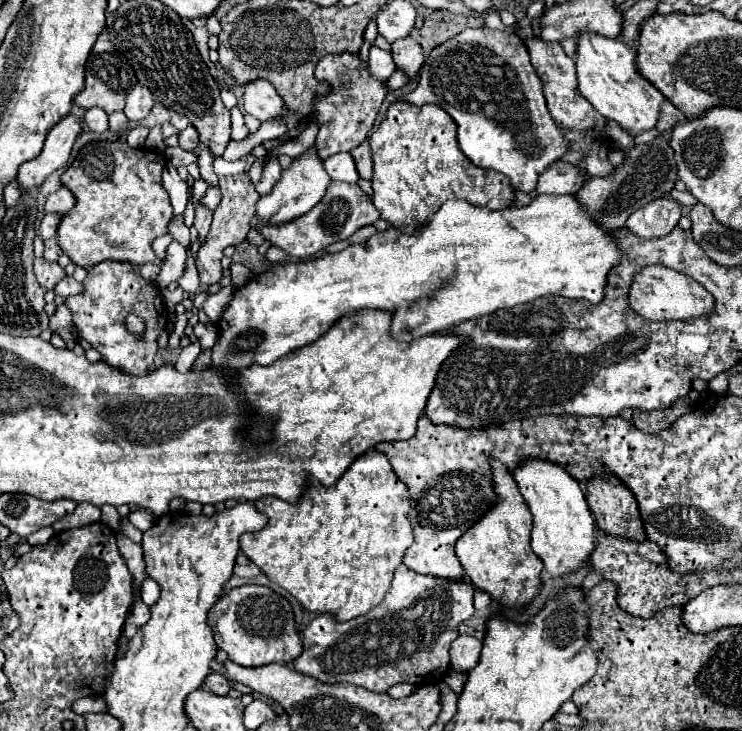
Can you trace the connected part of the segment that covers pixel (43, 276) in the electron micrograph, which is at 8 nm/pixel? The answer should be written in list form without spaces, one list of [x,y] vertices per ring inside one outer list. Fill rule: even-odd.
[[[35,258],[35,276],[37,276],[37,282],[45,288],[45,290],[51,290],[53,284],[57,284],[57,280],[65,278],[65,270],[57,264],[57,262],[49,262],[45,258]]]

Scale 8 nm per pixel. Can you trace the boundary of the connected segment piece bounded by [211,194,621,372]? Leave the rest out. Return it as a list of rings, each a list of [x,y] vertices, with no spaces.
[[[541,194],[535,196],[533,202],[525,208],[505,208],[505,210],[497,210],[497,212],[489,212],[489,208],[481,208],[481,206],[473,206],[467,200],[449,200],[441,206],[441,210],[437,210],[426,226],[419,228],[419,232],[407,236],[395,228],[389,228],[385,232],[375,232],[367,242],[363,244],[351,244],[345,250],[337,252],[337,254],[325,254],[319,256],[315,260],[305,260],[305,262],[287,262],[287,264],[271,264],[263,274],[251,278],[245,286],[237,288],[233,294],[233,300],[229,302],[227,310],[223,312],[223,316],[219,318],[219,344],[213,346],[213,358],[211,364],[217,370],[223,372],[233,372],[235,368],[245,368],[253,362],[257,364],[271,364],[275,360],[279,360],[281,356],[303,348],[305,344],[311,344],[315,340],[319,340],[331,326],[335,326],[337,320],[341,320],[347,314],[353,314],[361,308],[377,308],[377,310],[385,310],[385,312],[393,312],[393,320],[391,320],[391,336],[397,342],[411,342],[417,336],[427,336],[427,334],[435,334],[435,332],[443,332],[449,330],[451,326],[457,326],[461,322],[467,320],[477,320],[481,316],[493,314],[497,310],[503,308],[513,308],[525,302],[531,302],[535,298],[541,296],[565,296],[571,300],[589,300],[591,304],[597,304],[603,300],[603,288],[607,284],[607,274],[609,270],[619,262],[619,250],[615,248],[613,238],[609,236],[609,232],[601,230],[595,222],[589,220],[587,212],[577,204],[577,200],[571,194],[565,196],[553,196],[553,194]]]

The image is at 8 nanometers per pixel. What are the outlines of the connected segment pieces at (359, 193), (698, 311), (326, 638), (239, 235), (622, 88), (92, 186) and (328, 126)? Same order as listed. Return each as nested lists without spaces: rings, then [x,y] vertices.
[[[335,182],[329,184],[329,192],[323,196],[321,204],[311,208],[305,216],[297,220],[289,220],[285,224],[261,224],[261,236],[271,242],[273,246],[283,248],[293,258],[311,258],[317,252],[321,252],[325,246],[347,240],[353,232],[357,232],[363,226],[371,226],[379,220],[379,212],[371,202],[371,196],[367,196],[357,184],[349,182]]]
[[[647,266],[639,270],[629,286],[629,306],[645,320],[671,322],[709,316],[713,314],[713,304],[715,298],[705,288],[701,288],[701,284],[667,266]]]
[[[403,564],[397,568],[389,592],[383,602],[371,612],[347,622],[335,622],[329,614],[319,614],[303,630],[303,652],[291,664],[293,670],[317,678],[321,682],[349,682],[375,692],[387,692],[393,684],[409,682],[415,686],[437,684],[449,670],[449,644],[459,636],[457,626],[465,622],[473,608],[473,586],[467,582],[453,584],[453,580],[437,580],[435,576],[421,576]]]
[[[239,174],[239,176],[221,176],[219,178],[219,188],[221,188],[221,202],[219,206],[215,208],[213,212],[213,224],[211,224],[211,230],[207,234],[207,238],[203,240],[201,248],[197,250],[197,258],[195,258],[195,266],[199,270],[199,280],[201,284],[205,286],[211,286],[215,282],[221,280],[221,258],[223,258],[223,250],[227,246],[233,246],[233,244],[241,244],[245,242],[245,236],[247,232],[251,230],[251,220],[255,218],[255,204],[259,200],[259,194],[255,190],[255,186],[251,184],[249,176],[247,174]]]
[[[585,34],[577,40],[575,68],[579,78],[579,92],[603,118],[617,122],[627,134],[637,136],[657,126],[665,96],[661,96],[661,92],[653,84],[645,82],[637,74],[633,62],[635,50],[627,48],[619,40],[609,40],[593,34]]]
[[[125,140],[115,142],[89,142],[79,150],[73,164],[63,172],[61,182],[75,196],[75,206],[61,218],[57,228],[57,240],[61,250],[81,268],[91,268],[101,260],[117,260],[129,264],[159,264],[151,242],[167,232],[167,224],[173,218],[173,206],[169,194],[161,184],[161,172],[165,168],[165,156],[151,150],[133,150]]]
[[[323,56],[315,68],[315,76],[319,80],[327,80],[333,88],[329,96],[317,98],[315,102],[315,118],[319,118],[319,134],[317,134],[317,148],[321,158],[329,158],[337,152],[349,152],[357,144],[365,140],[371,132],[381,102],[387,94],[385,82],[373,80],[369,76],[367,64],[359,60],[359,56]]]

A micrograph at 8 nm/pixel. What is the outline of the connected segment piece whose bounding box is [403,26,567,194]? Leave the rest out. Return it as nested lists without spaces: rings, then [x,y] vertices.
[[[487,26],[465,28],[461,34],[439,44],[429,52],[421,68],[421,78],[417,88],[403,100],[415,106],[435,104],[443,108],[457,124],[459,148],[463,150],[463,154],[475,166],[505,174],[515,190],[521,190],[527,194],[535,190],[535,182],[539,174],[567,152],[565,136],[549,116],[541,80],[535,74],[529,62],[527,48],[517,34],[491,30]]]

